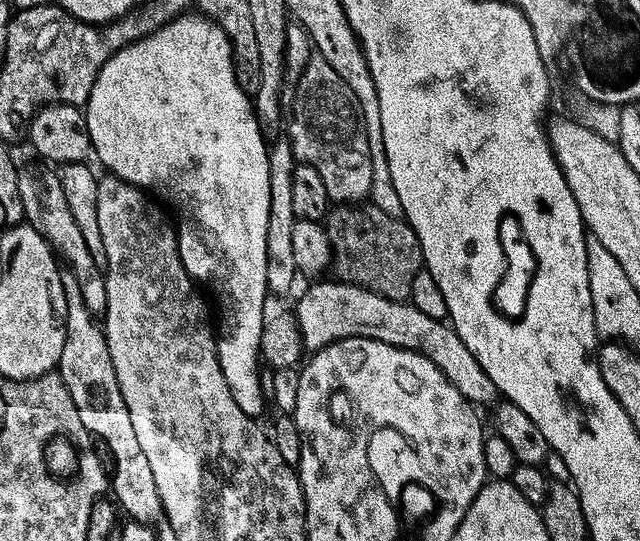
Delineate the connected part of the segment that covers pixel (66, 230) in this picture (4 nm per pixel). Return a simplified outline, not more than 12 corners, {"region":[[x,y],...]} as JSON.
{"region":[[20,165],[27,223],[70,263],[92,314],[107,282],[65,203],[58,173]]}

